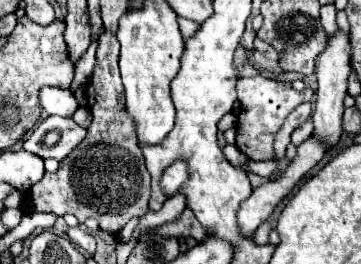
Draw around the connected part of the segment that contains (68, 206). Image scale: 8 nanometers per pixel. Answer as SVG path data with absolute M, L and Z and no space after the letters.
M102 33L98 39L98 51L96 51L96 67L92 73L92 79L88 83L88 109L92 113L92 125L88 127L86 139L68 155L68 159L60 161L60 169L56 173L44 173L44 179L30 187L28 201L34 207L34 211L54 213L58 217L72 213L80 223L84 219L94 217L100 221L102 231L120 231L132 217L142 217L148 213L148 201L150 201L150 173L144 165L144 155L138 145L136 133L132 131L132 119L128 119L124 111L124 87L118 71L118 55L120 55L120 43L114 35Z

